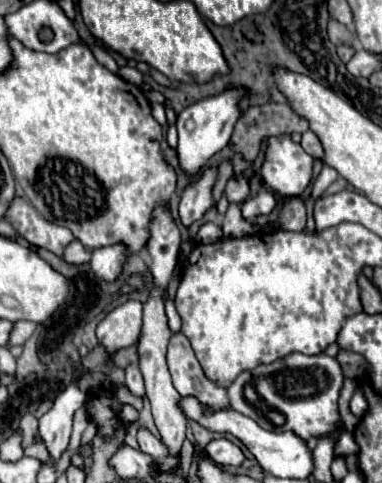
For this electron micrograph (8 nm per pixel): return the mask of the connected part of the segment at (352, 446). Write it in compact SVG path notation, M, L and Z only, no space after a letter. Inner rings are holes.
M347 431L341 433L334 444L334 454L336 456L356 454L358 451L359 447L354 440L353 434Z

